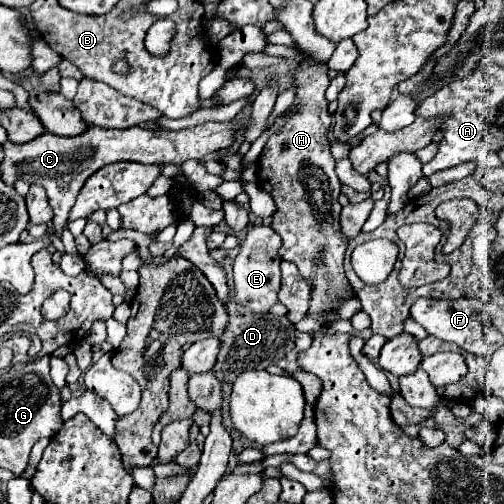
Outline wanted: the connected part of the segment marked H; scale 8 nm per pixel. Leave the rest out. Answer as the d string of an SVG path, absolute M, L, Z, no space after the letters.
M313 60L313 66L299 66L297 72L297 112L291 120L273 134L259 160L257 160L257 182L275 200L275 216L271 228L281 236L283 244L279 256L293 262L301 276L311 284L311 304L305 316L315 316L321 328L337 320L337 310L345 302L345 294L351 290L351 282L343 272L343 254L347 250L345 236L341 236L339 216L341 204L337 200L341 182L335 172L335 160L329 152L329 126L331 114L327 110L325 90L329 86L327 66Z

